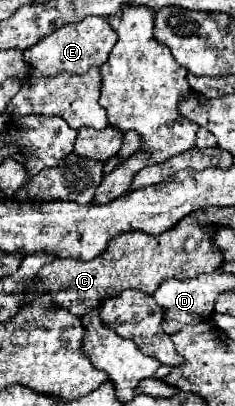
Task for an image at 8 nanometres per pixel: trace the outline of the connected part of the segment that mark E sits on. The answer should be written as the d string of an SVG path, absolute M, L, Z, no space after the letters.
M86 17L80 23L72 23L66 27L60 27L54 31L54 35L48 35L42 39L42 43L36 43L24 53L24 59L28 67L32 69L34 77L56 77L60 73L86 73L90 67L100 67L106 63L112 47L116 45L116 31L110 27L108 19L98 17Z

